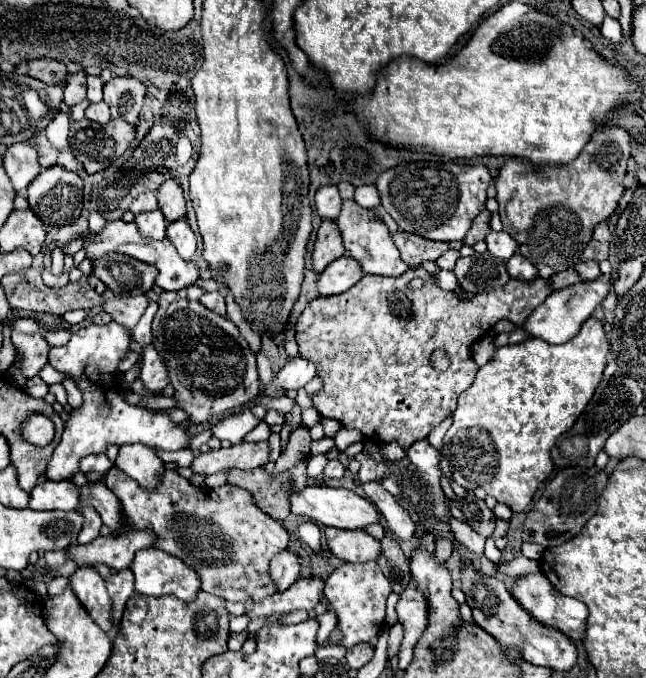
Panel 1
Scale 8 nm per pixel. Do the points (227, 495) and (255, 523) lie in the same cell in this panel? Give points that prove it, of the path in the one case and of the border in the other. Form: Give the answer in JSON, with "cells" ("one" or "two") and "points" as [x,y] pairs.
{"cells":"one","points":[[237,515]]}

